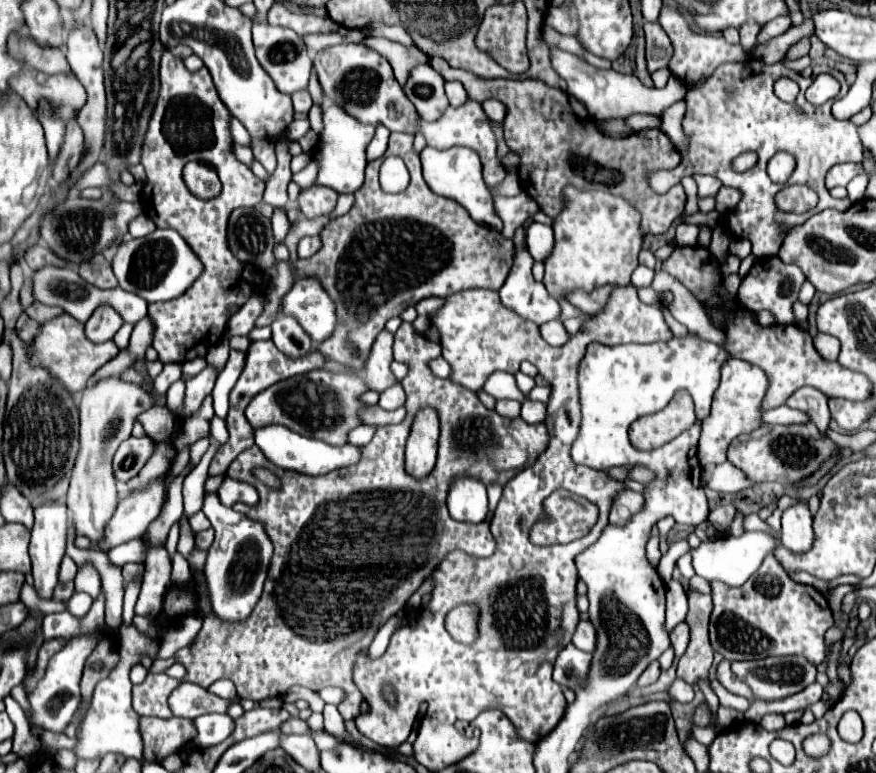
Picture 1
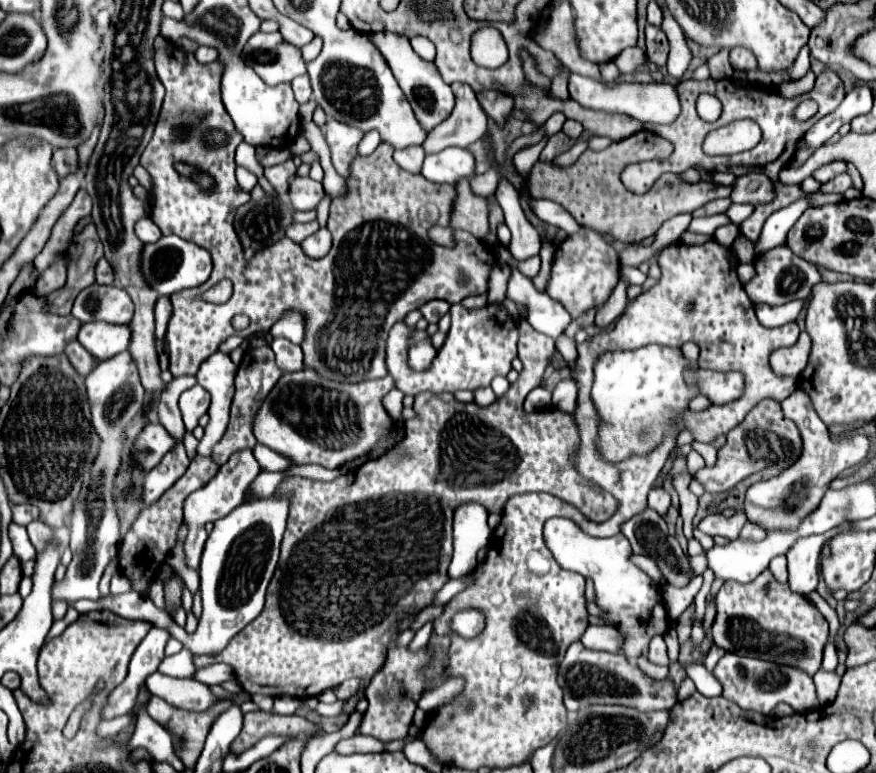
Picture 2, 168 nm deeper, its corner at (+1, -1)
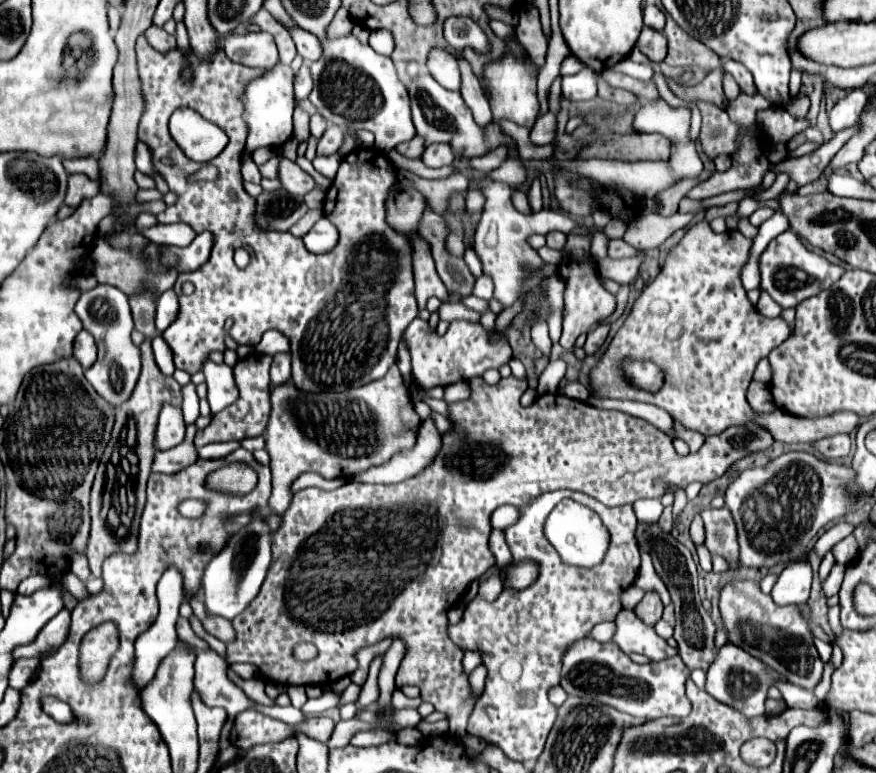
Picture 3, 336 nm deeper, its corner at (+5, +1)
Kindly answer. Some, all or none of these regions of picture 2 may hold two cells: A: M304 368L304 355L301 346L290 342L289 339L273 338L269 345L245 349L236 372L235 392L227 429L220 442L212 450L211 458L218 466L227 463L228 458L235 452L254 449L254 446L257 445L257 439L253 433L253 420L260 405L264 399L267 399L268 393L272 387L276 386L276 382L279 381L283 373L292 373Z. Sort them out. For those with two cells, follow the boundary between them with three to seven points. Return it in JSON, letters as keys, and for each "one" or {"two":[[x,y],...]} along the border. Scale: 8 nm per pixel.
{"A":{"two":[[269,345],[276,365],[283,372]]}}

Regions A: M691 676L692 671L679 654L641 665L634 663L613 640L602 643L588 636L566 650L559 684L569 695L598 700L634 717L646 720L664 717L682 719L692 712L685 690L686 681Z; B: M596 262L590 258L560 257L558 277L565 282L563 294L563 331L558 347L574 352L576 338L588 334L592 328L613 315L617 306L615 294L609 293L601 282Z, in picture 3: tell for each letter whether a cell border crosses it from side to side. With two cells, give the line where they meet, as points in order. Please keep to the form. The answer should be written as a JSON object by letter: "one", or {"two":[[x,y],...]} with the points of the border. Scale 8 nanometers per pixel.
{"A":"one","B":"one"}

